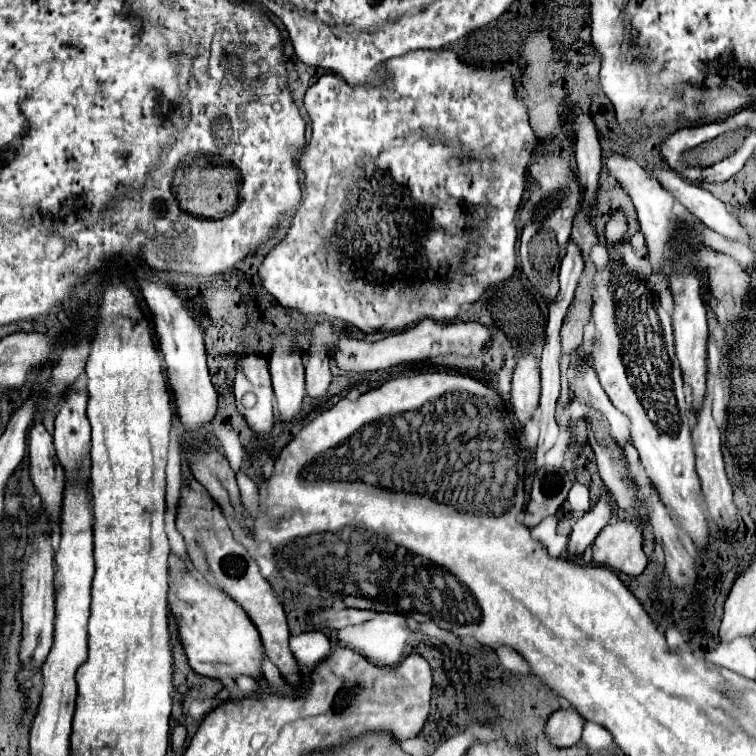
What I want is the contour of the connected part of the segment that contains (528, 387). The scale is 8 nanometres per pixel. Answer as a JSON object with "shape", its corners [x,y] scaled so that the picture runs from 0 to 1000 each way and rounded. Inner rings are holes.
{"shape":[[[692,468],[684,479],[676,513],[676,537],[689,563],[694,563],[713,534],[713,479],[702,468]]]}

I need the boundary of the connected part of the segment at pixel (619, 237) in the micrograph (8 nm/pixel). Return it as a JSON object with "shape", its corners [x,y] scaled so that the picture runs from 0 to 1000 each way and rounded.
{"shape":[[[813,278],[811,286],[806,288],[806,294],[800,296],[800,317],[803,317],[803,325],[816,325],[824,320],[829,310],[829,291],[824,286],[821,278]]]}

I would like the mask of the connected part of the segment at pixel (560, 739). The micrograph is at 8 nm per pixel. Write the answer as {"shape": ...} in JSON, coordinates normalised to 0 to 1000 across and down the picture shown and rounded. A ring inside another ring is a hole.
{"shape":[[[737,939],[726,947],[721,971],[726,981],[737,989],[758,987],[769,979],[771,968],[771,950],[761,939]]]}

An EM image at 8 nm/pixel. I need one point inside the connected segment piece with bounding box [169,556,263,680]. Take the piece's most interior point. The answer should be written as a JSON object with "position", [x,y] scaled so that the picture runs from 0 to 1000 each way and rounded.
{"position":[283,833]}

